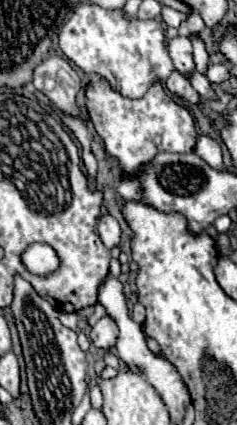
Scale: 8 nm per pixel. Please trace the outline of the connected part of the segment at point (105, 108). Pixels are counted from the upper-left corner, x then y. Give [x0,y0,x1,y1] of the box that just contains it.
[84,78,196,178]

